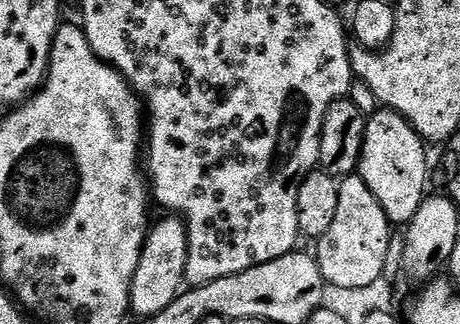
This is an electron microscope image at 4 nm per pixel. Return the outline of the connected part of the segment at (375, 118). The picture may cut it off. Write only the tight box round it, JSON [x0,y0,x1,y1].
[357,107,429,226]

